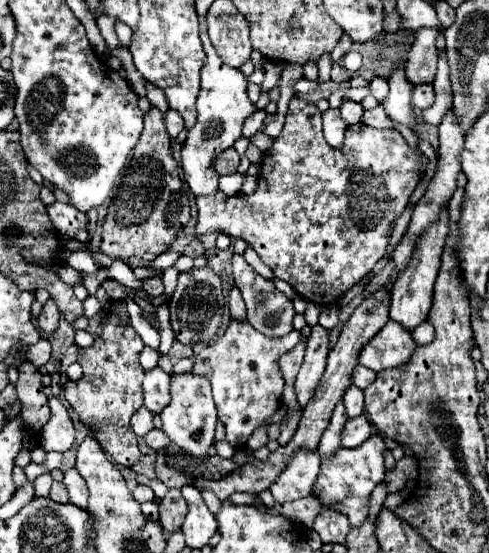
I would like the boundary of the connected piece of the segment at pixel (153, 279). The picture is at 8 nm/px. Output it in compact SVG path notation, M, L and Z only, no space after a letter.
M154 274L154 276L150 276L150 278L144 278L142 282L144 282L142 288L144 288L150 296L160 296L162 290L164 290L164 286L162 286L162 278L160 278L158 274Z

